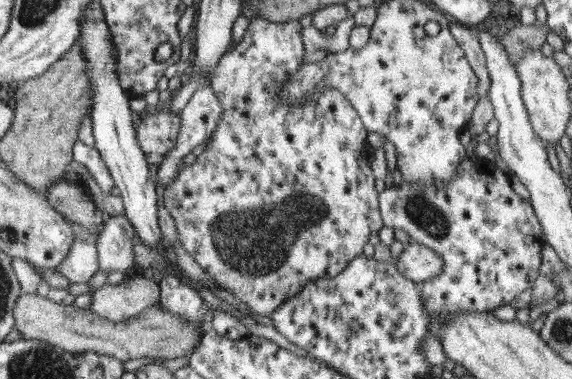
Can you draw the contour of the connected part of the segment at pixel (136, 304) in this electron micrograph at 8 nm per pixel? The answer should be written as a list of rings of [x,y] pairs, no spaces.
[[[154,274],[142,278],[126,278],[116,285],[106,282],[91,295],[92,302],[88,309],[117,323],[132,319],[162,301],[162,289]]]

